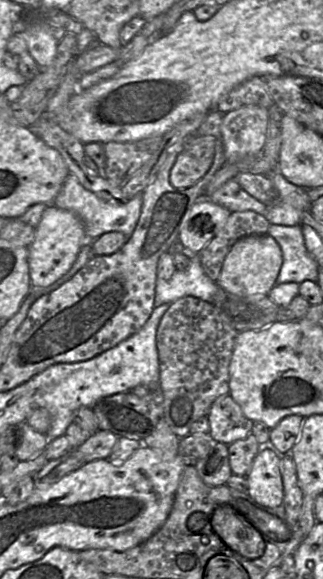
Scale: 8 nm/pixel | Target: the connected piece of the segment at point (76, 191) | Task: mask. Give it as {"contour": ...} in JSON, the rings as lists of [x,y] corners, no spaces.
{"contour":[[[69,173],[53,204],[70,211],[83,223],[88,241],[94,241],[108,232],[121,232],[130,237],[137,225],[142,210],[142,193],[137,194],[123,205],[112,205],[83,187],[73,173]]]}

